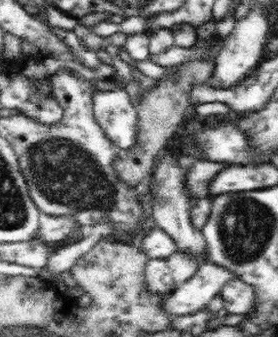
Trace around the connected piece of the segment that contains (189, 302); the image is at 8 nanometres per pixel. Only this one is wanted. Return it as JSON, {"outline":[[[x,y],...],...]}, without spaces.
{"outline":[[[208,262],[201,265],[188,281],[181,284],[180,287],[175,291],[172,291],[172,293],[166,294],[166,312],[172,317],[172,319],[199,312],[201,307],[206,307],[215,299],[218,299],[221,288],[233,278],[234,274],[232,274],[230,270],[219,267],[218,264]]]}

